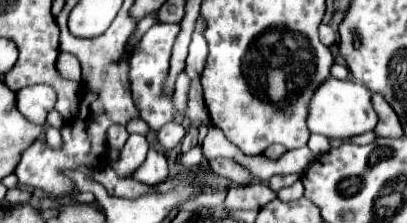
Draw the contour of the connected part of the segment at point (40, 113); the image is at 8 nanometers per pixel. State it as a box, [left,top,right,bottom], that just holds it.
[17,85,55,125]

